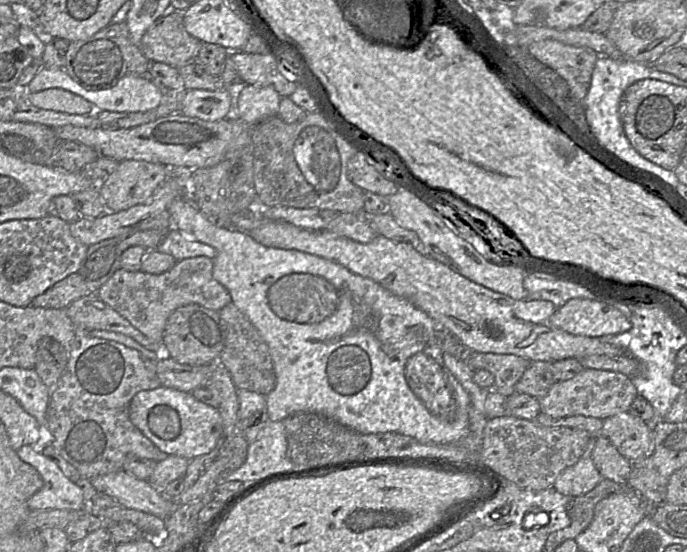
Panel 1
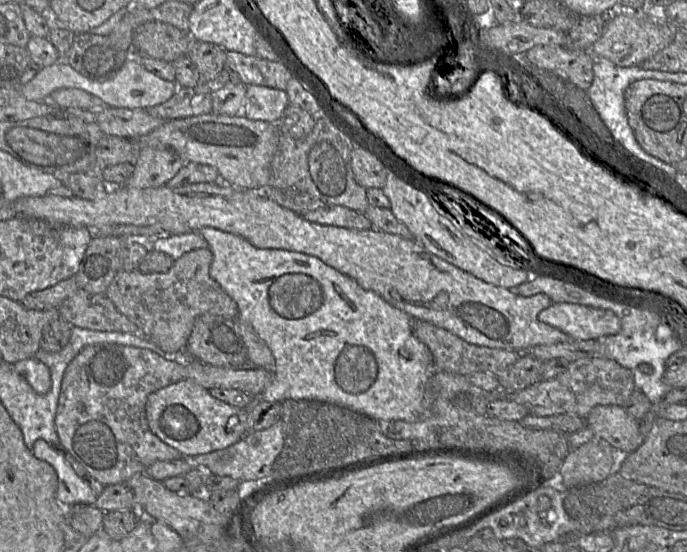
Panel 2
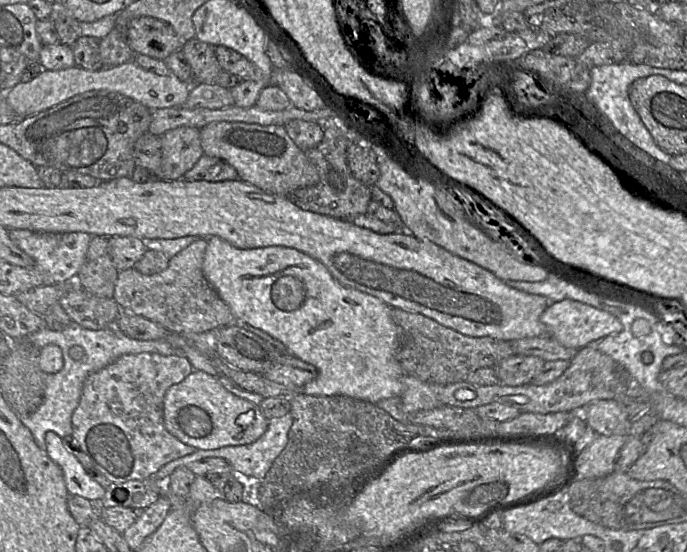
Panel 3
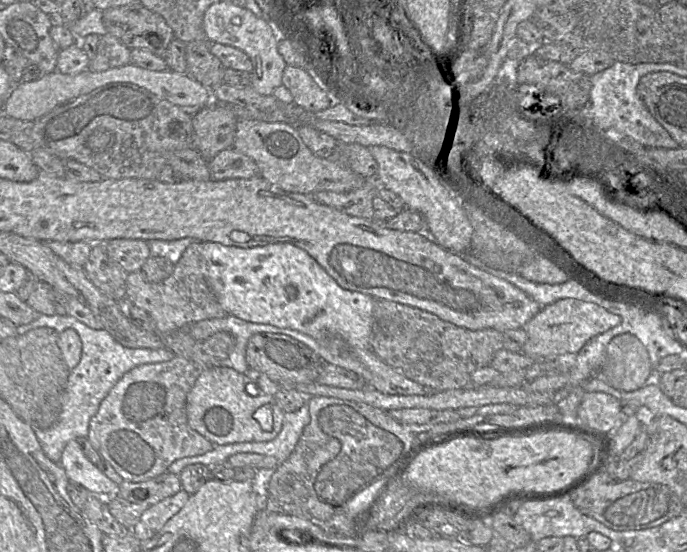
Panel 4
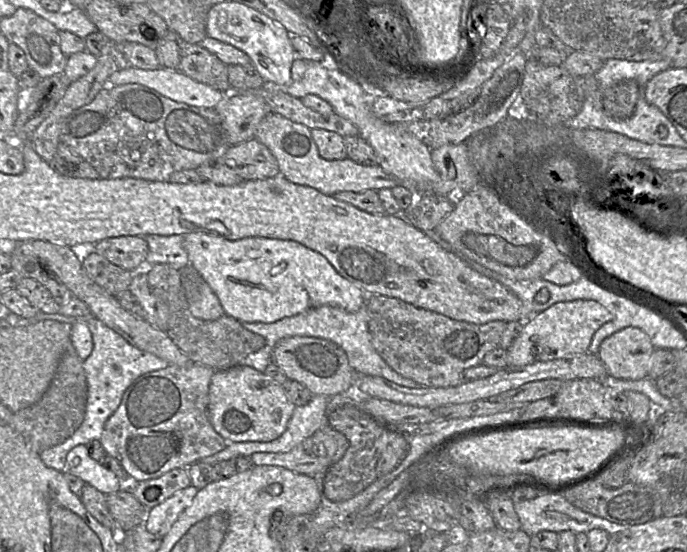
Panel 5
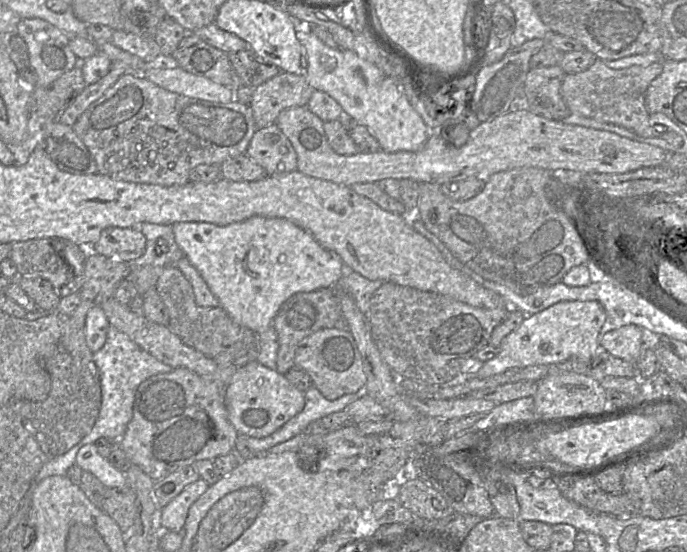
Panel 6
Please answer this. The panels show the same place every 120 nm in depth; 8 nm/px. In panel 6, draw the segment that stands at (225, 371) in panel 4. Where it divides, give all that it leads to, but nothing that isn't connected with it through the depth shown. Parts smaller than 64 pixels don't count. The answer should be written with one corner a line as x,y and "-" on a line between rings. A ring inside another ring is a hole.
258,361
237,369
225,390
228,417
238,435
263,438
281,428
305,406
305,392
295,388
284,374

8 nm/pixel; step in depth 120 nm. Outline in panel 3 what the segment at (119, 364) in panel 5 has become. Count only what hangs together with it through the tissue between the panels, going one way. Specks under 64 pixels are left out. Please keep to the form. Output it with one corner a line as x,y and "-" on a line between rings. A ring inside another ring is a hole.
74,321
63,331
53,331
44,327
40,331
19,340
19,342
22,345
33,346
38,349
54,344
59,346
63,353
63,368
56,374
48,374
45,378
44,398
41,405
33,413
20,417
22,424
31,431
38,447
45,451
45,436
48,432
53,432
61,438
72,435
72,415
79,405
83,385
91,374
127,354
148,352
164,356
182,355
180,350
172,347
166,341
131,338
117,327
90,330

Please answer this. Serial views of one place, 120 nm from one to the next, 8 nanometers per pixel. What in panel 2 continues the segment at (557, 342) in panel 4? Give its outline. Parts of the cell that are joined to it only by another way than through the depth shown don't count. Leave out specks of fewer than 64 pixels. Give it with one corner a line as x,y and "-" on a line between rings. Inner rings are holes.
568,302
552,303
538,319
575,340
602,340
619,333
622,327
612,310

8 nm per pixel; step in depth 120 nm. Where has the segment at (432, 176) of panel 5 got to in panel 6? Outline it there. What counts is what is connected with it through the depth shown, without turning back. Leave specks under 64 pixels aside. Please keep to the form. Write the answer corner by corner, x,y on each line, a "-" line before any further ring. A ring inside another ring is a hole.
297,23
297,38
307,55
308,66
304,71
307,83
337,101
346,118
364,125
377,139
382,151
414,152
423,147
431,130
399,88
397,80
386,76
354,51
329,47
311,31
309,23

